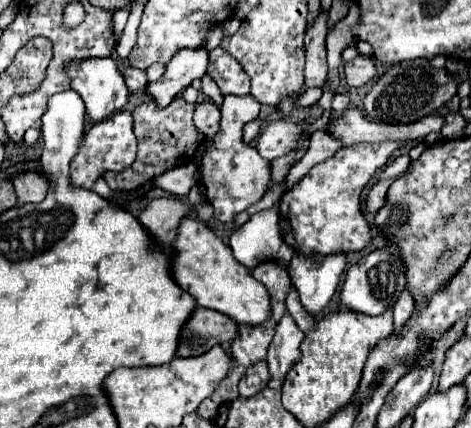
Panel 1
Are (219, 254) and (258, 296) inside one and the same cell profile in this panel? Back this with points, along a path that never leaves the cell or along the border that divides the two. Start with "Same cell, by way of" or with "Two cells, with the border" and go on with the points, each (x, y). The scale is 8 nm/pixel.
Same cell, by way of (238, 277)

